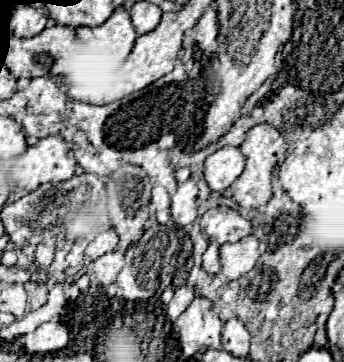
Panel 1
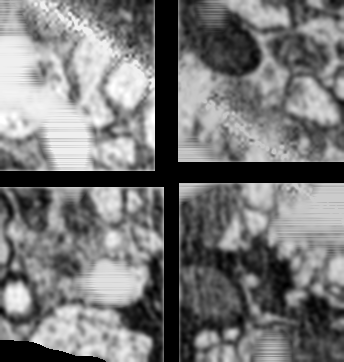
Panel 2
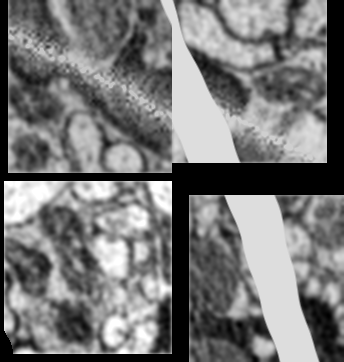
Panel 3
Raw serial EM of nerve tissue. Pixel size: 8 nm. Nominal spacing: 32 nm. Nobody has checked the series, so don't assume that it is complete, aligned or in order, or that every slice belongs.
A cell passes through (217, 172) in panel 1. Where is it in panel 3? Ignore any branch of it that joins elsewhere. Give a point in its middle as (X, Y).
(125, 161)

